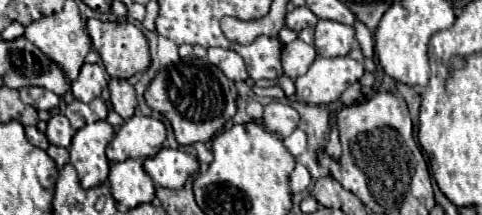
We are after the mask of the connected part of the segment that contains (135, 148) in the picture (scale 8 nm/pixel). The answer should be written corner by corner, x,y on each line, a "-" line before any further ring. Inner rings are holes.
135,115
117,131
115,139
107,145
111,163
125,159
147,159
157,155
167,137
165,123
153,117

